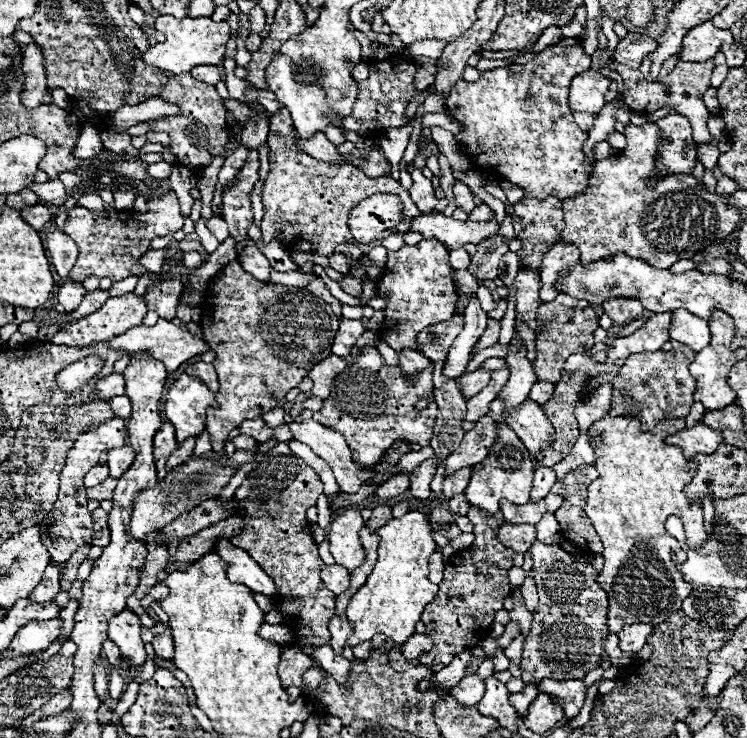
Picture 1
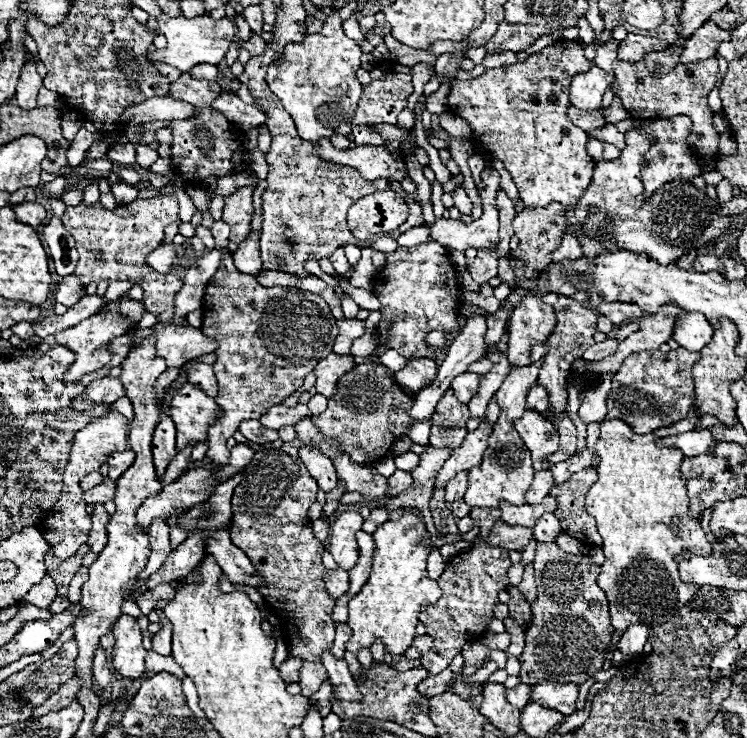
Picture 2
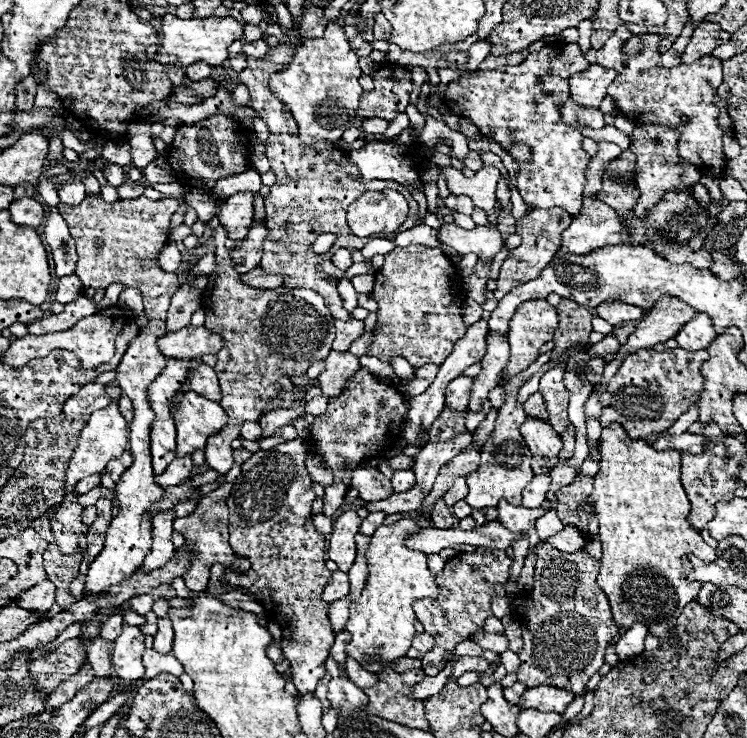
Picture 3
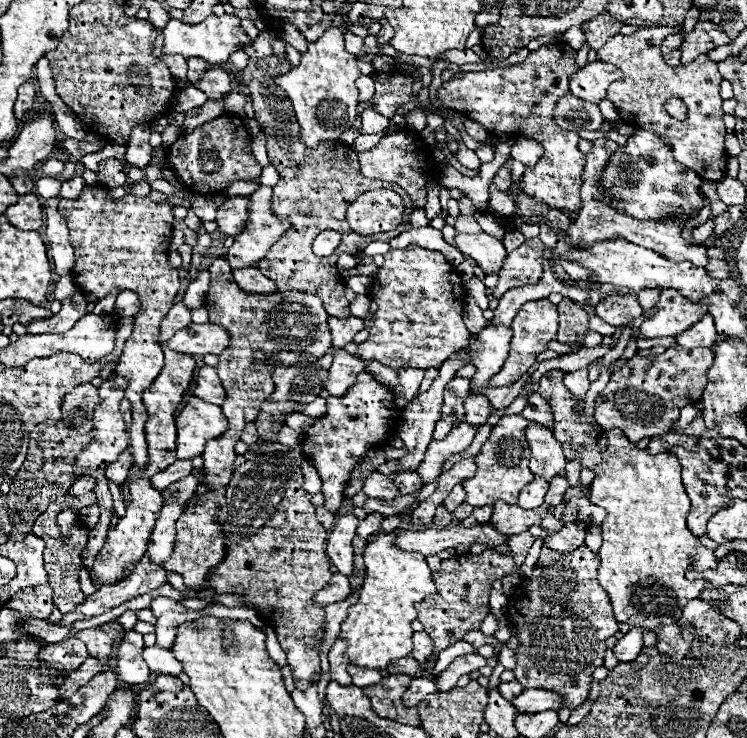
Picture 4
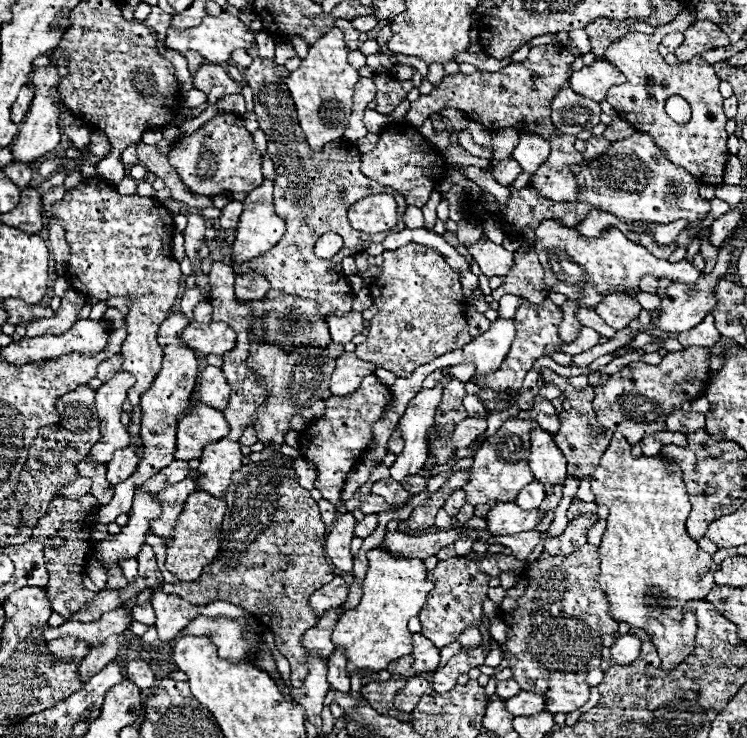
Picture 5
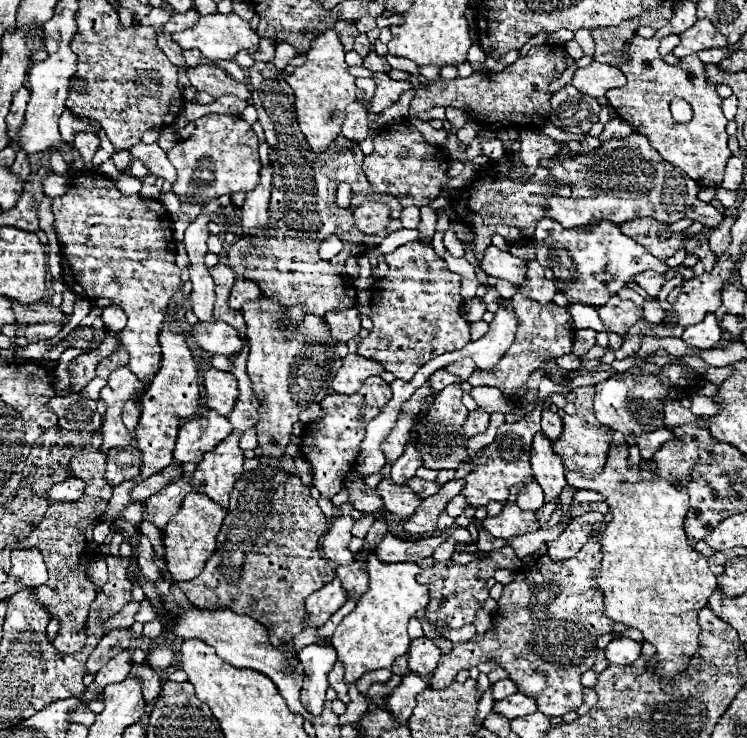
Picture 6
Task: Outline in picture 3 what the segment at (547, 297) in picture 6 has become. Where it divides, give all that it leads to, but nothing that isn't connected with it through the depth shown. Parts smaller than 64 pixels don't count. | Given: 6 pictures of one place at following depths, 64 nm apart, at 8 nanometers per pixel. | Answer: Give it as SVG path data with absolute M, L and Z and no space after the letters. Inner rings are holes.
M554 206L554 208L532 210L532 212L528 212L524 218L520 218L516 222L516 232L522 236L522 244L518 248L510 250L508 256L506 256L506 260L502 262L500 276L496 280L498 288L494 290L494 298L496 300L502 300L504 294L508 294L514 286L524 284L524 282L534 280L534 278L540 276L540 272L548 266L548 262L558 252L558 248L560 248L560 234L568 228L570 220L572 220L572 214L568 214L562 208Z

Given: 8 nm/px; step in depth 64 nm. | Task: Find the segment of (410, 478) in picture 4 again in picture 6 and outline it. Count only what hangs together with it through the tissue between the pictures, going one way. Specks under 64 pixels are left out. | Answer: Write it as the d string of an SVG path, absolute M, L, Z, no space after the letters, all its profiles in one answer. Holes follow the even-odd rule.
M412 478L412 480L408 480L406 486L410 486L420 498L428 498L428 496L436 494L436 492L442 488L442 484L428 482L428 480L420 480L420 478Z

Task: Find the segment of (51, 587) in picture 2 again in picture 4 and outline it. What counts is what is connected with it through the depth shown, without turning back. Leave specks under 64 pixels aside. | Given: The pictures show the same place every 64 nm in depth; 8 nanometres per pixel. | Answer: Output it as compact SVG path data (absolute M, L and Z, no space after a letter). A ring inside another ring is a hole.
M48 584L24 588L16 596L12 596L12 600L8 600L6 608L20 612L24 620L28 620L28 618L46 620L54 608L52 588Z

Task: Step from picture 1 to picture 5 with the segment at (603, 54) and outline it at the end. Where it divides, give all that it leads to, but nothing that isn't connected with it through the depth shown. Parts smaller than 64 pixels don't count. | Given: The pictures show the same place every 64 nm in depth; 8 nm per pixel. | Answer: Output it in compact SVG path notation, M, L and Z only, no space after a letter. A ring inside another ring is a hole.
M688 4L676 20L670 24L658 26L652 35L640 34L640 32L628 32L624 38L612 42L606 50L606 60L612 62L620 72L628 78L626 84L614 86L608 90L606 100L614 106L618 116L632 124L638 132L648 132L654 138L654 144L672 160L672 164L682 166L686 172L690 172L696 178L706 176L706 180L700 180L700 184L722 184L724 166L728 162L728 148L726 148L726 116L722 114L722 96L718 92L720 80L714 76L714 70L708 62L704 62L700 56L694 56L688 62L680 62L676 66L670 66L664 62L664 58L658 52L660 40L670 32L684 32L694 22L694 6ZM670 96L684 96L692 108L692 118L686 124L676 124L672 118L664 112L664 104Z

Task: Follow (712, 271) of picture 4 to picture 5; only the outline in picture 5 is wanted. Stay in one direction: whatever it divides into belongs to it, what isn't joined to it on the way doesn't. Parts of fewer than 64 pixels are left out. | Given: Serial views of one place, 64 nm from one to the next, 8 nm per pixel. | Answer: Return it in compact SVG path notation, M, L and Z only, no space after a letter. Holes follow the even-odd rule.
M701 239L700 241L700 256L706 260L706 274L712 272L712 268L714 268L714 264L712 264L712 260L716 260L719 254L719 248L714 248L711 244L708 243L707 240Z

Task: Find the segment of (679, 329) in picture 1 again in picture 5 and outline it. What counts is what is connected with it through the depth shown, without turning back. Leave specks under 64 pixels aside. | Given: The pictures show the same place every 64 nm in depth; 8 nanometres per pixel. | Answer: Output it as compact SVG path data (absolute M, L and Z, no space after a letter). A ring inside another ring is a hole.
M708 314L696 328L690 328L688 332L678 334L678 342L688 348L688 346L702 346L702 348L712 348L720 340L720 332L714 326L712 314Z

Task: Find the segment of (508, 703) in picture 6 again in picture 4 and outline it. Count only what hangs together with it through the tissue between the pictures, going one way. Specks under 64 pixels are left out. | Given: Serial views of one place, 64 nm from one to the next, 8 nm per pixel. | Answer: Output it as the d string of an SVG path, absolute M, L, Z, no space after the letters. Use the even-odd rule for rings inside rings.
M532 688L532 690L524 690L520 696L516 696L516 700L512 700L512 706L516 708L516 712L544 712L544 710L558 710L562 704L562 698L554 692L542 690L542 688Z

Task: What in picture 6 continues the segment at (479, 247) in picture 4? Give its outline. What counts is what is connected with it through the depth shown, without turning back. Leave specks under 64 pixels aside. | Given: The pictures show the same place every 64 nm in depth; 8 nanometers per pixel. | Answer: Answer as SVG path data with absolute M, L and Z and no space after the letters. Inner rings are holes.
M490 246L482 260L482 270L492 278L502 278L512 284L524 284L524 260Z

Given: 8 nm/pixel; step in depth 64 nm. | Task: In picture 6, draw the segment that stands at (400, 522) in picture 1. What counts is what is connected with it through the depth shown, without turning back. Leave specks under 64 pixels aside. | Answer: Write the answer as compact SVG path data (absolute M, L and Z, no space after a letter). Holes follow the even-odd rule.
M376 554L368 556L368 576L370 584L366 594L358 600L356 608L338 624L332 644L338 652L338 660L344 662L346 668L346 684L356 682L368 672L390 668L396 656L408 652L410 636L408 622L410 618L428 604L428 586L416 582L416 574L420 566L414 562L408 564L384 564L376 558Z

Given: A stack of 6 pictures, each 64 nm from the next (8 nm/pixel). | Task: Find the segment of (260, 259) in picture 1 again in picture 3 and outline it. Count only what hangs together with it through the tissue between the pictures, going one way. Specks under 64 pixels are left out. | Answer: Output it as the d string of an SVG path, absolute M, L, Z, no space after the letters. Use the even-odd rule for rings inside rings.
M254 218L254 224L248 230L248 236L244 236L244 240L238 240L236 246L230 250L230 260L232 260L232 266L236 268L236 272L244 274L244 272L254 270L260 264L266 234L268 234L266 218L262 218L262 220Z

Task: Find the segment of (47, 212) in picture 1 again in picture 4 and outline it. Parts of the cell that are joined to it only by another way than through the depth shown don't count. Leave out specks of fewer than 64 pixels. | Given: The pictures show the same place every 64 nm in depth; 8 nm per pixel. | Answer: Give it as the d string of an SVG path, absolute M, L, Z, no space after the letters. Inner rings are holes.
M22 194L14 206L10 206L4 216L8 222L20 230L38 230L42 226L42 206L36 194Z

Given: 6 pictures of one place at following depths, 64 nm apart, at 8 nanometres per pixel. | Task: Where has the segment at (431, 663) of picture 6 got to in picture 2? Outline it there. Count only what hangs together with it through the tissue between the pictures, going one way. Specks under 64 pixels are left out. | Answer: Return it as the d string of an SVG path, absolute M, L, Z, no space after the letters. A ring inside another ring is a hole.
M428 634L416 636L414 642L412 642L412 646L406 650L404 656L406 656L406 658L416 658L416 660L418 660L422 654L426 654L426 652L432 648L432 642L434 642L434 640L432 640Z

